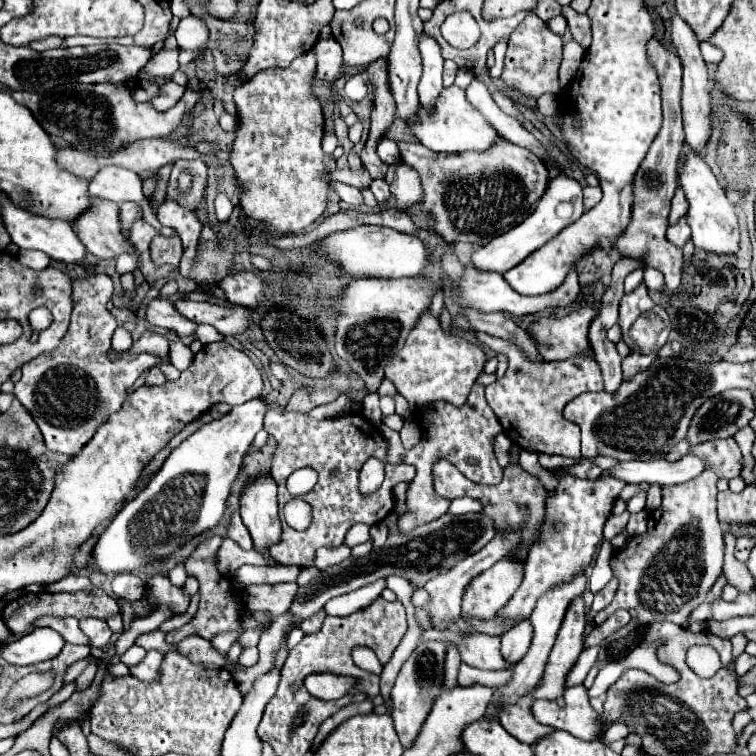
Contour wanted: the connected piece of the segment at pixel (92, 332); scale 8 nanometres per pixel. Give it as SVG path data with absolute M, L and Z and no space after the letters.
M107 275L81 277L81 279L73 279L71 287L73 287L73 315L71 315L71 325L65 337L61 339L59 347L53 349L51 353L43 353L37 359L31 359L29 363L25 363L23 377L19 383L15 383L15 389L13 389L13 395L19 399L19 403L33 415L49 451L63 453L67 457L77 455L77 451L81 451L81 447L85 447L85 443L89 443L89 439L95 435L97 427L101 427L101 423L105 423L111 413L121 409L127 397L127 389L139 379L143 371L159 365L161 361L169 361L169 357L159 359L151 353L139 353L139 355L127 353L113 361L109 353L111 353L111 337L113 337L113 331L117 329L117 321L105 307L113 295L111 277Z

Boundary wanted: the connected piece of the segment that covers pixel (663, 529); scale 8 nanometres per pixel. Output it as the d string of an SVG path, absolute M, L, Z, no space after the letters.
M733 437L729 439L713 439L707 443L699 443L691 447L691 453L697 457L703 457L709 461L709 469L703 471L701 477L691 479L689 483L681 485L669 485L663 487L663 503L657 511L653 511L647 519L647 531L643 535L635 535L629 539L627 547L619 551L613 561L613 573L619 577L619 589L613 597L613 601L600 611L595 617L596 625L600 625L617 609L627 609L633 619L639 619L643 623L655 623L655 621L671 621L677 625L683 625L689 617L689 613L705 601L707 591L713 587L717 577L721 575L723 567L723 531L717 521L715 511L715 495L717 495L717 479L733 479L741 473L741 449Z

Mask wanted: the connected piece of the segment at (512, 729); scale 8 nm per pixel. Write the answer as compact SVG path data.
M525 695L521 697L515 705L509 705L501 711L499 715L499 723L505 727L507 733L511 733L515 739L533 745L537 743L537 739L551 735L555 729L549 725L541 725L533 713L531 713L531 705L533 705L533 697Z

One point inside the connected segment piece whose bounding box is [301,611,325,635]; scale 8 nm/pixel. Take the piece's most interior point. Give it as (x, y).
(312, 625)

